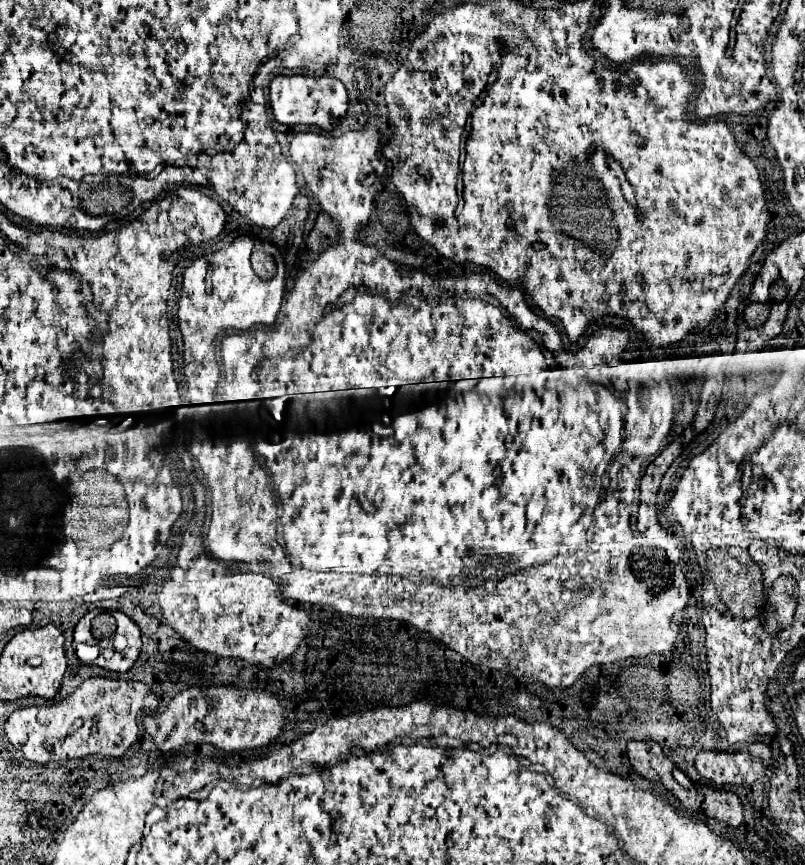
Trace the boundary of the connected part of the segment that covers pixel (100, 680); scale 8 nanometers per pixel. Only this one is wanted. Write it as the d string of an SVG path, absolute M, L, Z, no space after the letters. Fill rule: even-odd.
M95 676L84 680L74 693L56 705L30 705L16 709L8 717L4 731L8 741L16 749L20 749L26 755L26 759L36 763L64 761L86 755L120 757L126 753L132 741L136 741L138 711L156 710L157 706L156 695L143 682ZM78 718L83 721L82 725L78 723L76 729L74 723Z

